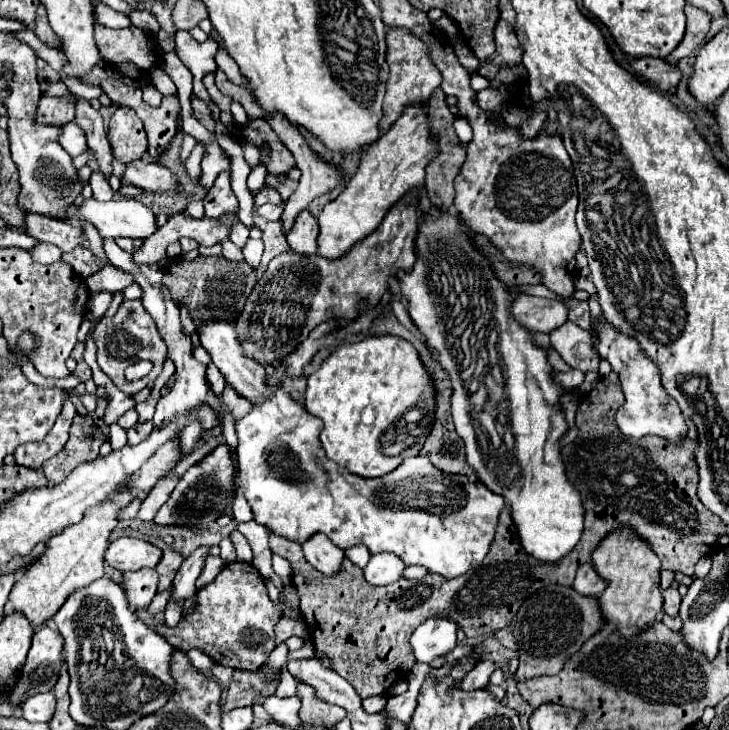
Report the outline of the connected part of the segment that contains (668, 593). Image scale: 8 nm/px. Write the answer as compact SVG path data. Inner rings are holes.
M667 588L665 592L663 592L663 606L665 606L665 612L669 614L669 616L675 616L677 612L679 612L679 606L681 606L681 596L679 596L679 592L675 590L675 588Z

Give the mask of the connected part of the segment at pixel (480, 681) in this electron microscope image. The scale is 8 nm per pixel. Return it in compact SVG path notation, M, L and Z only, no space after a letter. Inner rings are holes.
M491 660L479 662L479 664L465 676L465 680L461 682L461 688L463 688L463 690L477 690L477 688L487 686L487 684L489 684L489 676L491 676L495 670L497 670L495 662L491 662Z

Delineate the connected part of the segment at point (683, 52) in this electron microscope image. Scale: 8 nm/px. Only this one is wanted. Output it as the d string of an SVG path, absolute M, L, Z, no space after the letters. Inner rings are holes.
M687 4L685 14L687 14L687 32L685 32L683 42L677 46L677 50L667 58L667 62L671 62L671 64L681 58L687 58L693 52L693 48L697 48L705 40L705 36L709 32L711 16L707 12Z

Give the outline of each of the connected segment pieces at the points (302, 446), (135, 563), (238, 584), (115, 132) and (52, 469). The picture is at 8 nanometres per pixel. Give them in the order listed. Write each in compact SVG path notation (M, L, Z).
M223 320L203 322L197 326L197 334L201 346L209 352L211 362L219 368L227 386L235 388L235 392L253 402L251 412L235 422L235 430L239 438L239 488L253 510L255 522L267 526L273 534L295 540L299 544L319 532L323 532L341 550L347 550L355 544L365 544L369 548L369 554L391 552L399 556L407 566L419 564L429 572L441 574L443 578L457 578L483 562L495 536L499 512L505 506L505 500L501 496L493 494L479 482L471 484L461 474L441 472L423 456L403 460L397 470L381 478L361 478L337 464L317 464L315 434L321 432L321 420L317 416L311 416L303 404L295 402L283 386L279 386L277 390L269 388L267 368L243 356L235 336L235 326Z
M117 538L105 550L105 562L119 572L155 568L159 558L161 550L141 538Z
M231 562L211 584L197 590L197 602L191 614L183 616L175 628L163 624L155 630L181 652L199 648L217 664L231 668L259 668L275 648L273 626L281 620L285 610L285 604L273 604L263 584L265 580L251 564Z
M119 106L111 116L107 140L113 148L113 158L123 166L131 160L139 160L147 152L147 136L143 130L143 122L131 108Z
M77 414L73 418L67 444L59 454L55 454L51 460L45 462L47 480L53 484L59 484L79 464L85 464L87 460L95 460L103 442L105 442L105 436L101 428L95 426L93 418Z

